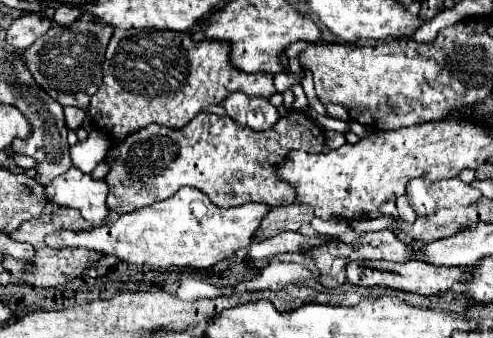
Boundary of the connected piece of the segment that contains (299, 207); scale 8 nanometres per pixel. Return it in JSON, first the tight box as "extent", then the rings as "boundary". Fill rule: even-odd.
{"extent":[255,203,315,241],"boundary":[[[303,203],[273,207],[269,211],[269,215],[263,219],[263,223],[255,235],[255,241],[271,239],[283,231],[297,231],[301,225],[309,223],[313,217],[315,217],[315,213],[311,211],[311,207],[307,207]]]}

